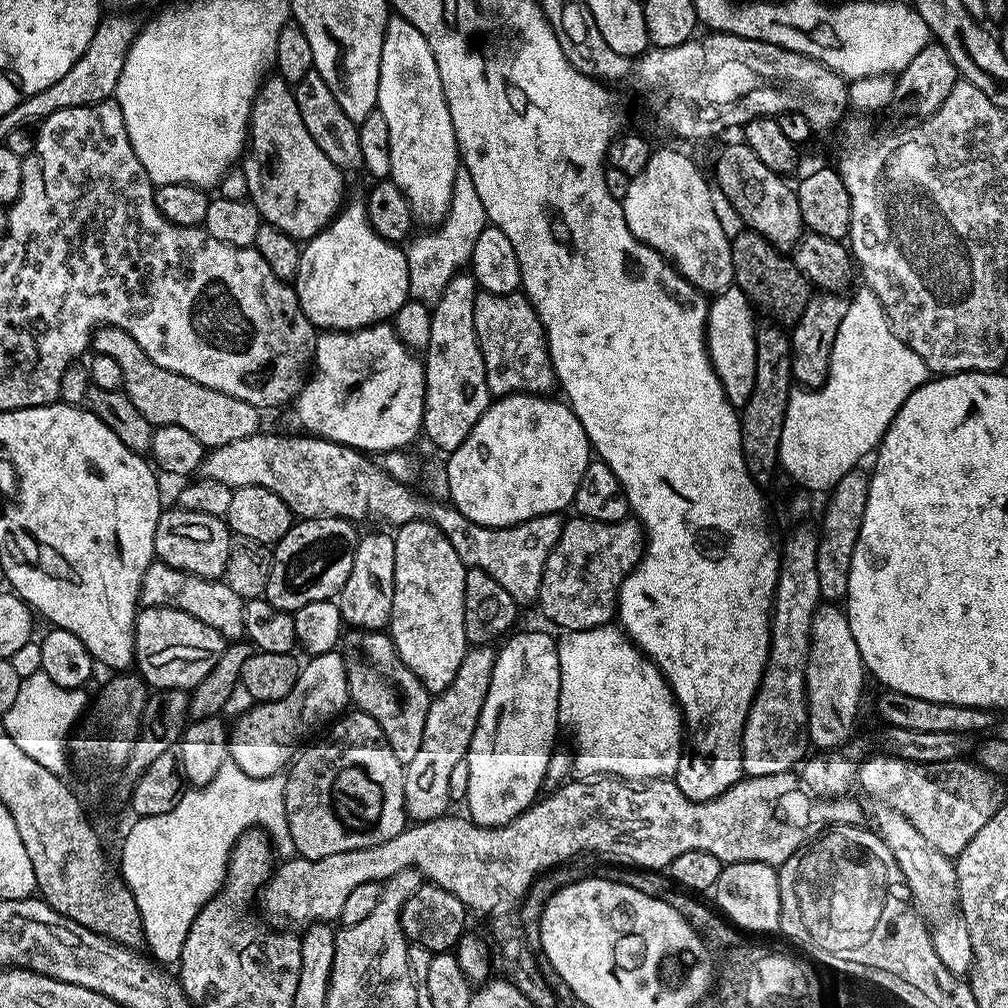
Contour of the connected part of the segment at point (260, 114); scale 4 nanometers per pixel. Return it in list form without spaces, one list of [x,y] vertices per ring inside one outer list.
[[[279,78],[265,79],[260,85],[258,99],[252,107],[252,123],[242,171],[246,174],[248,195],[252,205],[260,212],[261,221],[278,226],[278,230],[290,234],[297,242],[307,242],[318,235],[331,220],[336,219],[346,200],[345,173],[334,162],[330,162],[322,150],[318,150],[318,142],[310,138],[310,130],[306,130],[306,122],[302,122],[302,114],[298,114],[298,102],[293,89]]]

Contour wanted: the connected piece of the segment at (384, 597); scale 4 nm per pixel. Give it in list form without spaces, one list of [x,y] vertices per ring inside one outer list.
[[[376,530],[369,536],[361,535],[356,545],[354,566],[350,578],[342,586],[338,597],[341,621],[349,629],[375,632],[389,627],[394,602],[394,546],[395,535]]]

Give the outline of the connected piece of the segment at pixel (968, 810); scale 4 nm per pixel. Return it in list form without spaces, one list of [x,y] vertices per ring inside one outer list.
[[[891,754],[871,756],[860,761],[859,787],[864,787],[874,799],[880,800],[876,802],[883,807],[898,810],[898,814],[906,817],[934,850],[949,858],[966,850],[970,838],[974,838],[974,834],[978,834],[978,830],[982,830],[982,826],[986,826],[1006,803],[1001,777],[971,759],[919,764]]]

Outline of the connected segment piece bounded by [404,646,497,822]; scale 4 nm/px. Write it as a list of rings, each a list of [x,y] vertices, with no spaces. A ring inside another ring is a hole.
[[[492,646],[469,647],[462,658],[462,666],[458,666],[458,674],[454,674],[454,682],[429,703],[422,746],[418,746],[418,754],[404,765],[404,811],[409,821],[437,820],[449,811],[450,770],[454,770],[454,762],[462,762],[468,755],[476,723],[482,714],[482,702],[486,702],[496,653],[497,649]]]

